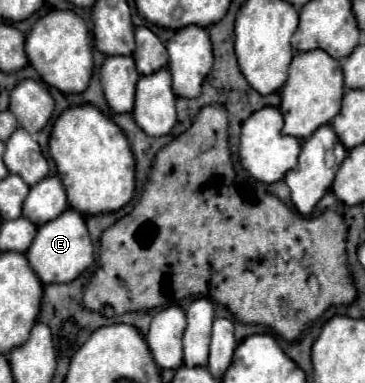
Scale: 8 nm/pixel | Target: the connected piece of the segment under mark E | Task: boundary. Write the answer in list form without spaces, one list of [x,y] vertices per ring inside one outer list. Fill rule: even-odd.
[[[75,209],[63,211],[55,221],[39,225],[35,241],[27,249],[27,261],[35,269],[37,277],[47,283],[69,283],[79,277],[93,263],[93,245],[85,227],[85,217],[75,213]]]

